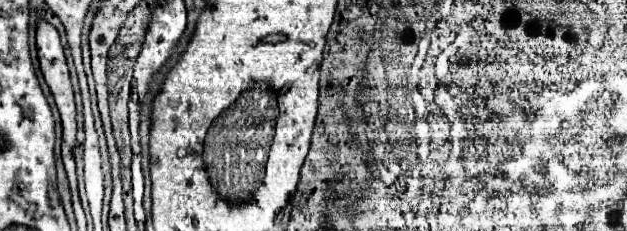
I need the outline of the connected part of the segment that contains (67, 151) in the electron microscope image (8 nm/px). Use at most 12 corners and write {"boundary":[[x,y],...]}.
{"boundary":[[37,22],[39,66],[63,120],[63,164],[77,194],[75,102],[59,32]]}

